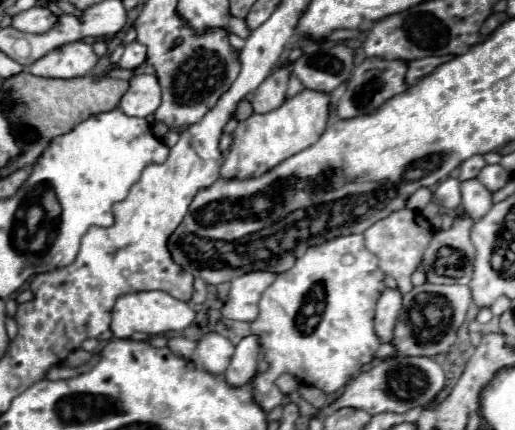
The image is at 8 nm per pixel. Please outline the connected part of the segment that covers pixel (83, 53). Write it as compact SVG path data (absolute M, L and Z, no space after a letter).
M79 40L55 48L25 70L43 78L77 78L87 76L97 64L97 60L99 58L95 56L91 44Z

